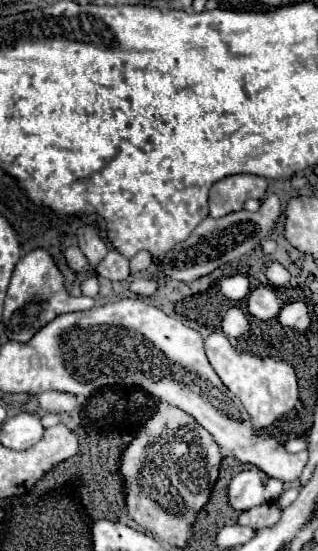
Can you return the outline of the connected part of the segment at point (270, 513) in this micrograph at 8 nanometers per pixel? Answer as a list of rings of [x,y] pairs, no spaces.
[[[264,503],[258,507],[252,507],[248,511],[244,511],[238,519],[240,525],[248,525],[252,529],[260,529],[260,527],[272,527],[278,523],[280,519],[280,509],[276,503]]]

